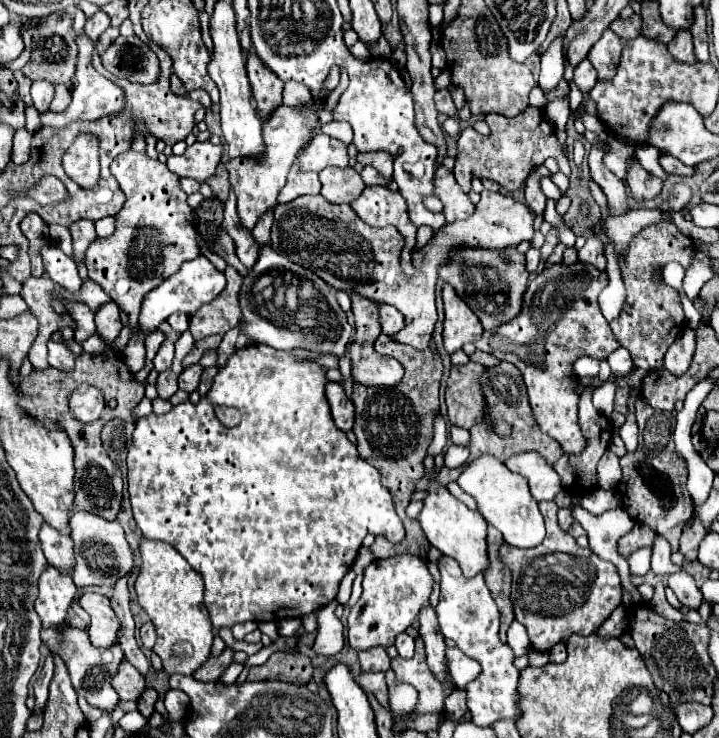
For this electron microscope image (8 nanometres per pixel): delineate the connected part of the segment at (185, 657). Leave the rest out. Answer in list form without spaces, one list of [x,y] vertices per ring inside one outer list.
[[[144,538],[140,552],[142,568],[136,580],[136,594],[158,632],[152,650],[162,658],[162,666],[168,674],[194,674],[208,660],[214,640],[212,622],[204,606],[204,582],[200,574],[164,542]]]

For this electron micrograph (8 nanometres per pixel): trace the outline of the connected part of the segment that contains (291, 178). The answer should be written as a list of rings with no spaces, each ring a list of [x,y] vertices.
[[[302,150],[296,154],[296,160],[290,168],[287,183],[279,192],[277,197],[278,204],[286,204],[291,202],[302,195],[316,195],[320,193],[320,180],[318,180],[318,173],[316,172],[302,172],[300,170],[300,154]]]

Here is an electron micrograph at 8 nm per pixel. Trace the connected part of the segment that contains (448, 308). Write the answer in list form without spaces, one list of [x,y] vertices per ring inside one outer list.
[[[444,282],[442,284],[442,300],[444,300],[444,348],[452,354],[462,348],[464,342],[476,340],[482,336],[482,324],[478,316],[468,308],[468,304],[456,294],[456,290]]]

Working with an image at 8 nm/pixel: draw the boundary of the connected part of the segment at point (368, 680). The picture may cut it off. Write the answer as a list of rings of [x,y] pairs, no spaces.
[[[358,672],[354,674],[356,682],[362,686],[362,690],[372,692],[376,696],[376,700],[388,708],[388,690],[386,690],[386,682],[384,682],[384,674],[382,672]]]

